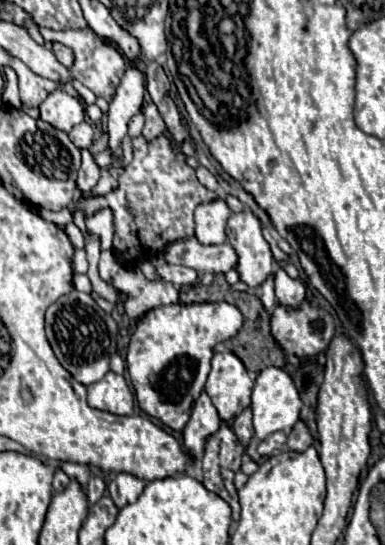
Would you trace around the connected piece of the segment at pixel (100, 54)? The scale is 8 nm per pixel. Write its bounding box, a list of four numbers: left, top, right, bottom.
[41,28,127,102]

